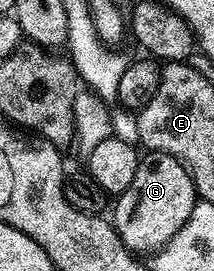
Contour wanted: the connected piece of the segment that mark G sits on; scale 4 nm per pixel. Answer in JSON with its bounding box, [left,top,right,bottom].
[113,151,198,253]

